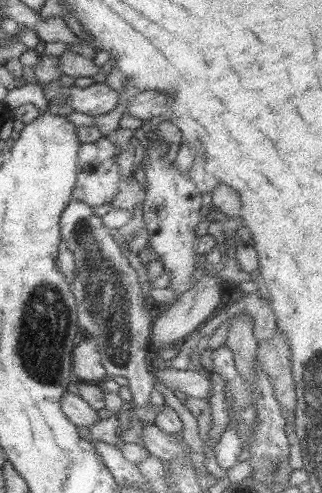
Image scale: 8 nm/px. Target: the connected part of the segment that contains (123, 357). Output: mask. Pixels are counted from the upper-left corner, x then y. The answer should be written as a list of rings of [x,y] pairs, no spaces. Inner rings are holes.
[[[70,199],[68,201],[68,205],[64,207],[64,211],[62,211],[59,221],[59,236],[63,241],[66,241],[66,245],[68,250],[72,252],[72,256],[74,256],[74,279],[72,279],[70,283],[72,297],[74,298],[74,305],[76,305],[76,317],[77,317],[77,326],[80,331],[82,331],[88,339],[94,340],[94,344],[96,344],[96,349],[99,353],[100,364],[104,367],[105,374],[107,377],[112,377],[114,375],[120,375],[128,382],[128,389],[132,394],[132,404],[130,406],[136,408],[150,408],[152,405],[149,403],[149,394],[153,391],[152,380],[153,377],[148,373],[150,371],[149,360],[151,356],[151,350],[149,350],[149,339],[150,339],[150,330],[151,320],[150,320],[150,308],[151,304],[149,300],[146,300],[140,294],[140,285],[138,284],[138,277],[136,276],[136,271],[130,267],[128,264],[128,260],[126,260],[126,254],[120,250],[120,245],[115,242],[109,234],[109,228],[104,227],[101,223],[101,218],[94,216],[92,214],[91,207],[82,203],[80,201],[76,201],[74,199]]]

